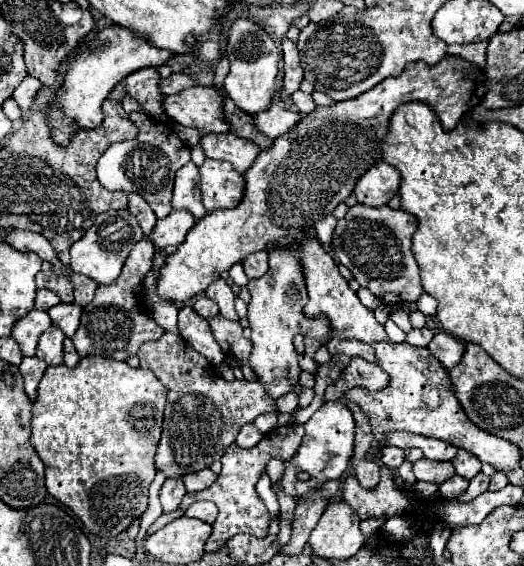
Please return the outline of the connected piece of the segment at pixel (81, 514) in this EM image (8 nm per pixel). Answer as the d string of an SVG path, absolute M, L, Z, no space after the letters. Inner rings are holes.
M90 355L78 361L76 367L48 367L40 385L38 385L38 401L34 401L32 407L32 445L36 449L36 453L40 455L40 459L46 465L46 489L48 493L58 499L60 503L64 503L66 507L72 509L72 513L82 521L84 529L96 537L116 537L122 531L126 531L136 519L140 519L140 515L146 511L148 507L148 487L156 475L156 465L154 465L154 455L156 455L156 445L160 441L160 433L162 433L162 413L164 413L164 405L166 405L166 389L164 385L158 381L158 377L142 367L130 367L128 363L118 363L114 359L102 359L100 355Z

